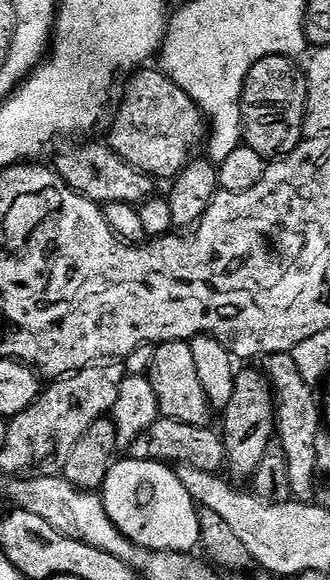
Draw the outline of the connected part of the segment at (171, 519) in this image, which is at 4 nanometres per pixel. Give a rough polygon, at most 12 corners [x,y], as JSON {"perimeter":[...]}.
{"perimeter":[[121,459],[99,489],[147,532],[201,534],[168,463]]}

